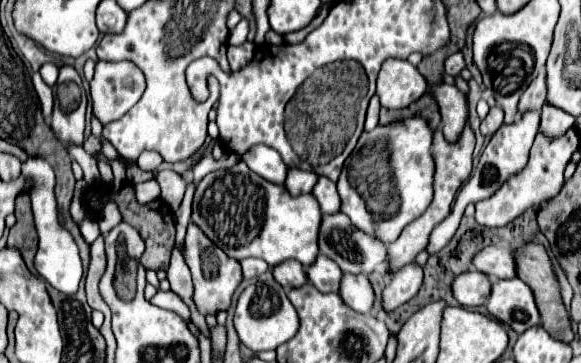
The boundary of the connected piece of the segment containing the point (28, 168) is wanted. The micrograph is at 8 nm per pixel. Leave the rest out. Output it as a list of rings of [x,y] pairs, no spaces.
[[[29,156],[21,166],[21,174],[31,178],[33,184],[28,194],[33,202],[34,224],[39,232],[39,250],[35,256],[35,268],[53,288],[57,288],[63,294],[73,294],[77,292],[81,276],[83,276],[83,264],[81,264],[79,250],[73,237],[63,228],[58,219],[59,212],[54,194],[54,171],[51,170],[48,162],[41,160],[41,156]]]

